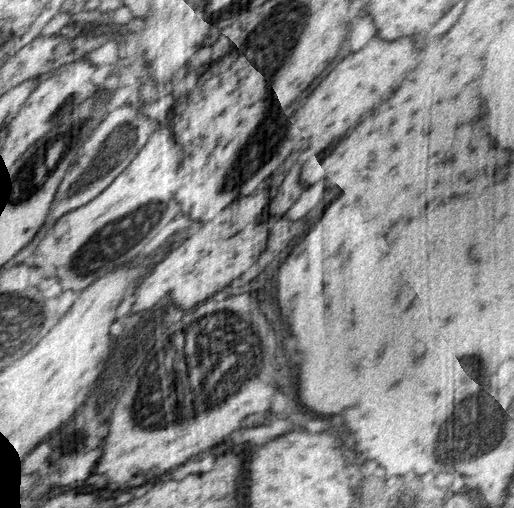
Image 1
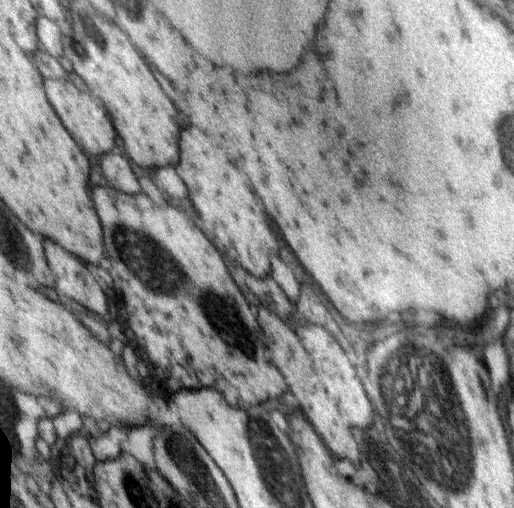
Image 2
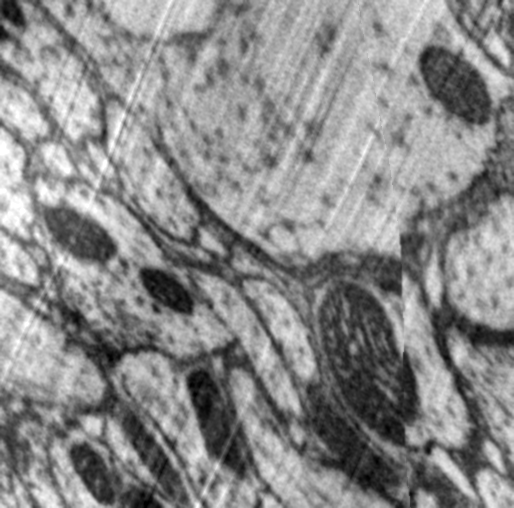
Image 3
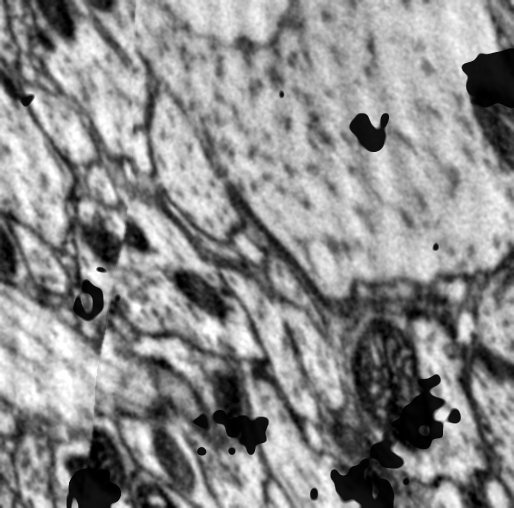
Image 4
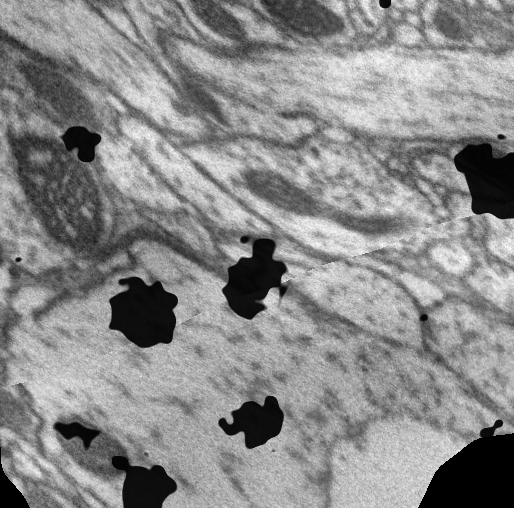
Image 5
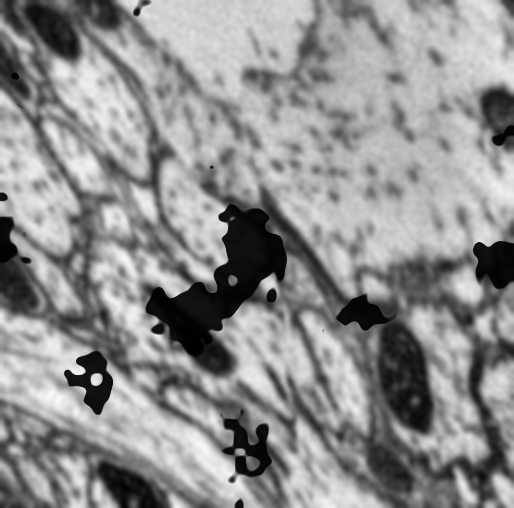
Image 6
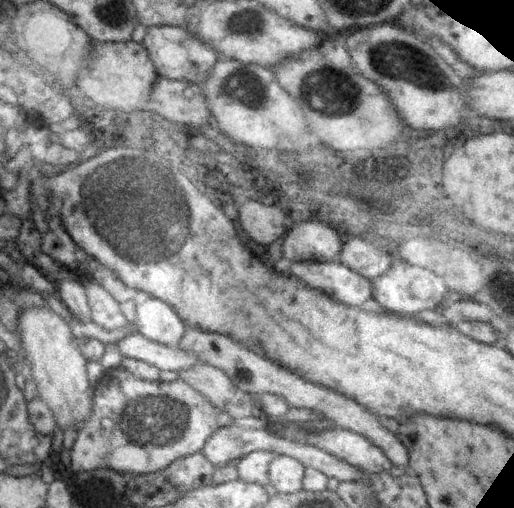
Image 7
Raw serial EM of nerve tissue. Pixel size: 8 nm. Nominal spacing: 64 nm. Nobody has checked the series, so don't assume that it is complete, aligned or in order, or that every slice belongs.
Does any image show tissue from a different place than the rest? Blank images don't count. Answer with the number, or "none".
7

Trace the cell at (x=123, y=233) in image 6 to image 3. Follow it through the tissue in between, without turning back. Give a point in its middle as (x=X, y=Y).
(x=56, y=156)

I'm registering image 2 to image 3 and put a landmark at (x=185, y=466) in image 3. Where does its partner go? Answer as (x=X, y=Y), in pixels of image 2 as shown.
(x=241, y=500)

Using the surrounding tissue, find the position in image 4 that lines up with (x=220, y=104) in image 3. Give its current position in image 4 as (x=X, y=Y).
(x=263, y=106)

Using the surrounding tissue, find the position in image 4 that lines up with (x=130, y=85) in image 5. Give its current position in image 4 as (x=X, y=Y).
(x=294, y=442)

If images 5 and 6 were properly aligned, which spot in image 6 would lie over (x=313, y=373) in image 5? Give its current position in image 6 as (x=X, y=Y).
(x=276, y=132)

